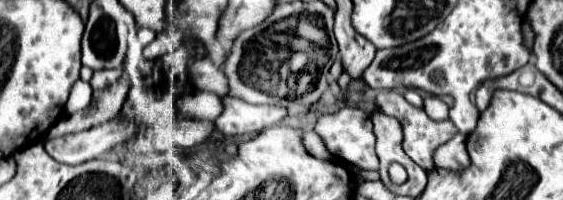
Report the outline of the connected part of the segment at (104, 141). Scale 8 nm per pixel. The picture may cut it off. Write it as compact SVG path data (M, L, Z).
M106 122L100 126L94 126L84 132L58 136L44 142L46 152L62 164L80 164L92 158L102 158L102 154L108 154L112 146L118 146L122 140L128 140L136 134L136 128L126 122Z

